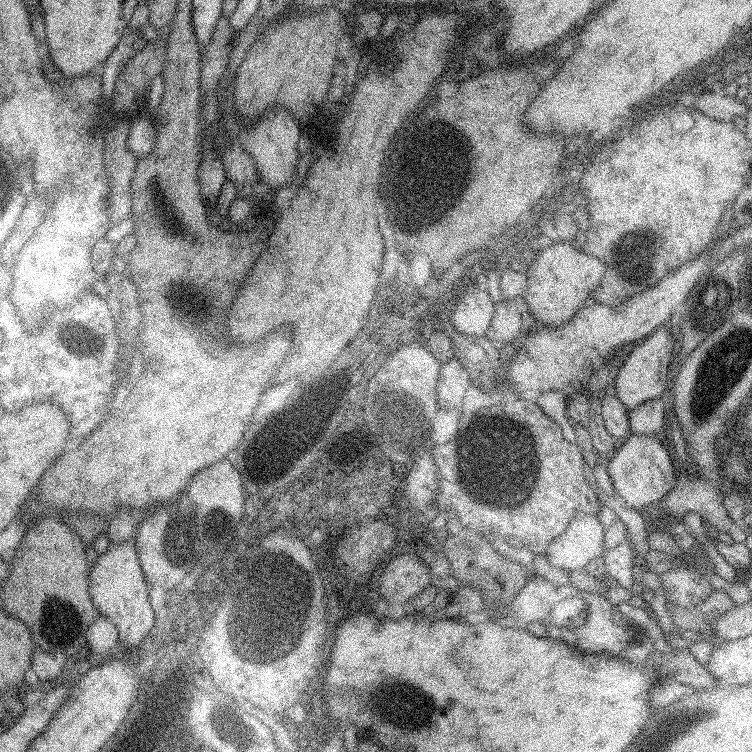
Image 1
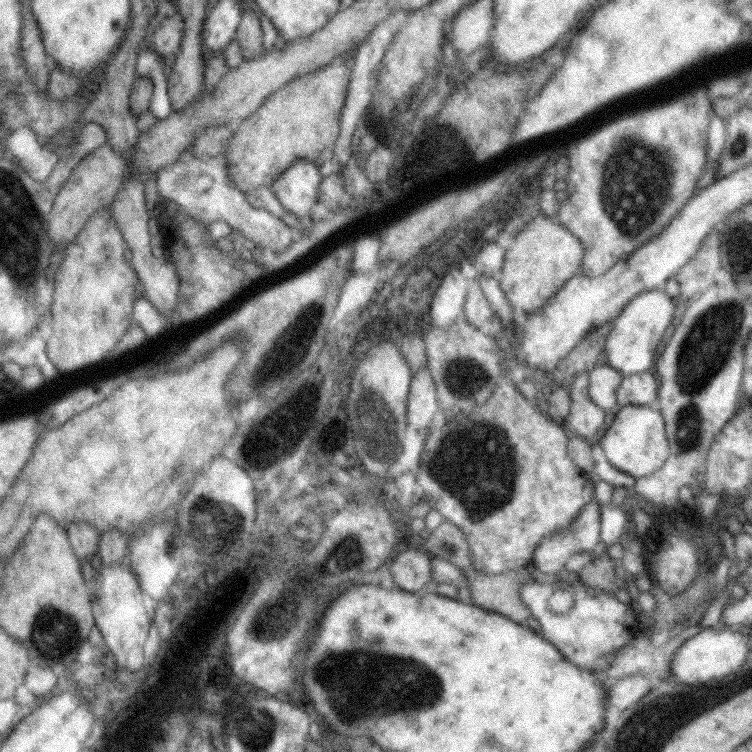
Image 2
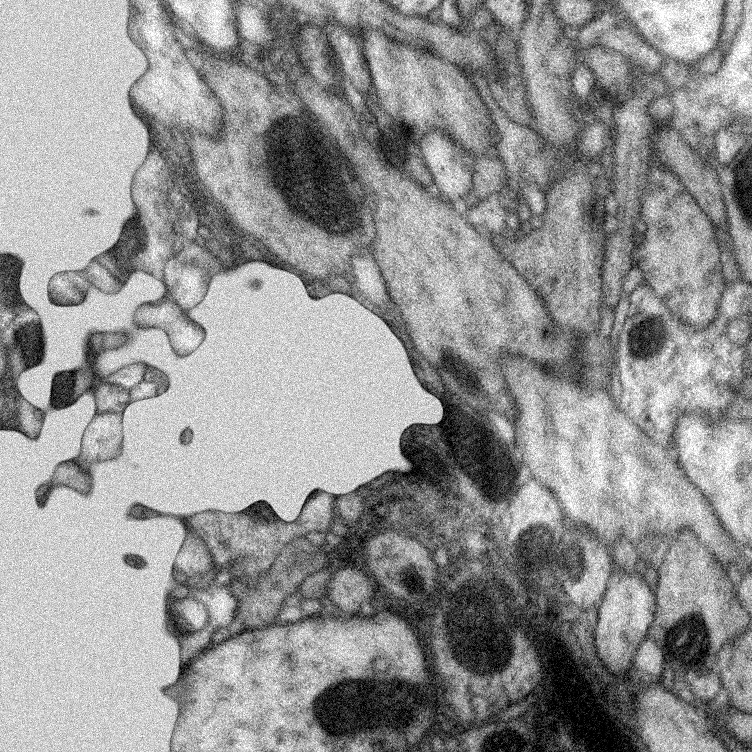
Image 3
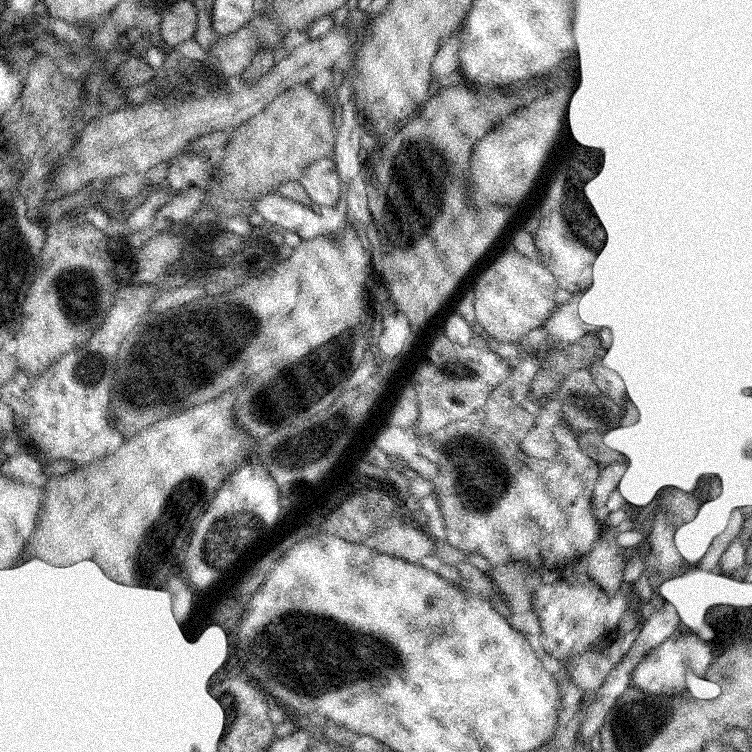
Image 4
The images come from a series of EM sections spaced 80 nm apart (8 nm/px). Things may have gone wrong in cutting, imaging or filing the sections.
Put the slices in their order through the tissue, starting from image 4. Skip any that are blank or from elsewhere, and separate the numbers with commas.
4, 2, 3, 1

